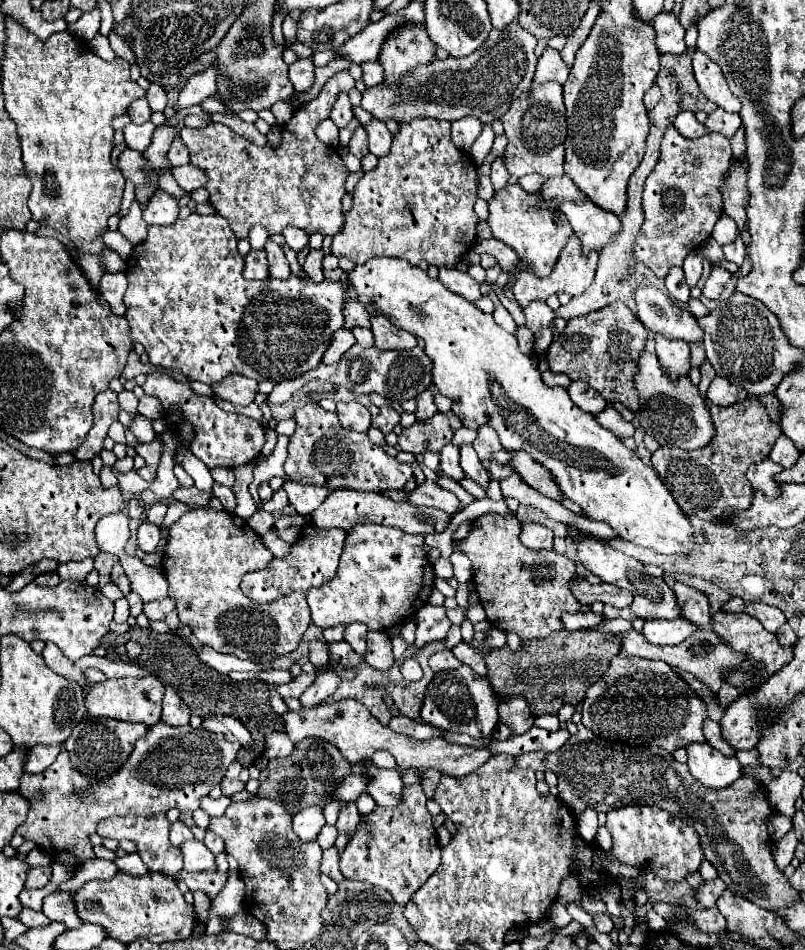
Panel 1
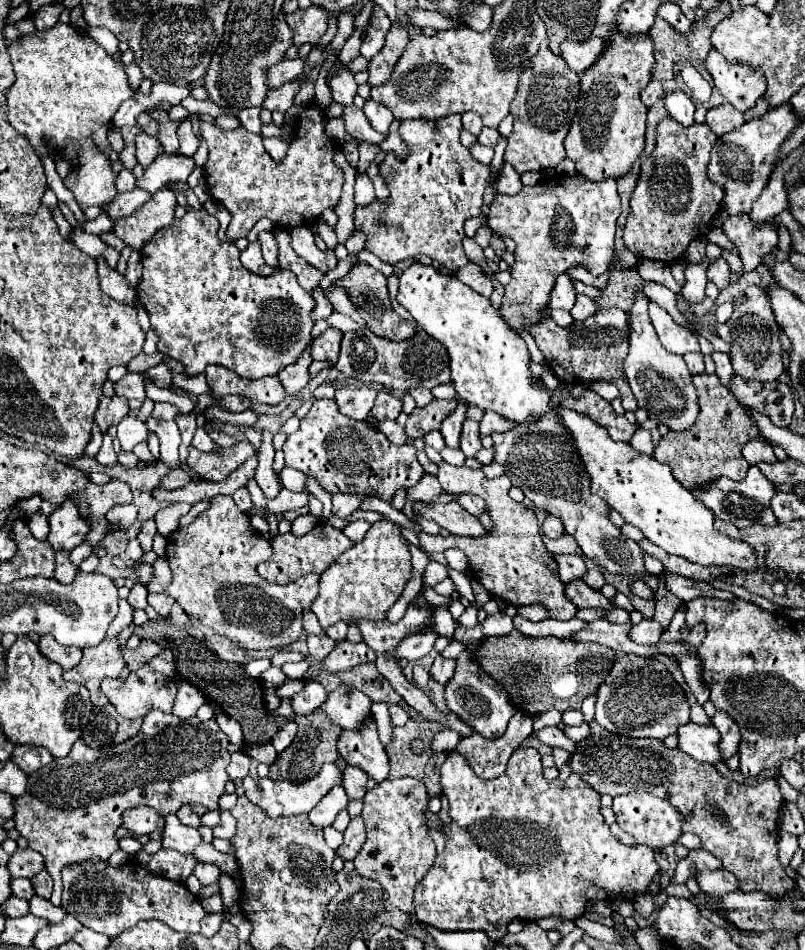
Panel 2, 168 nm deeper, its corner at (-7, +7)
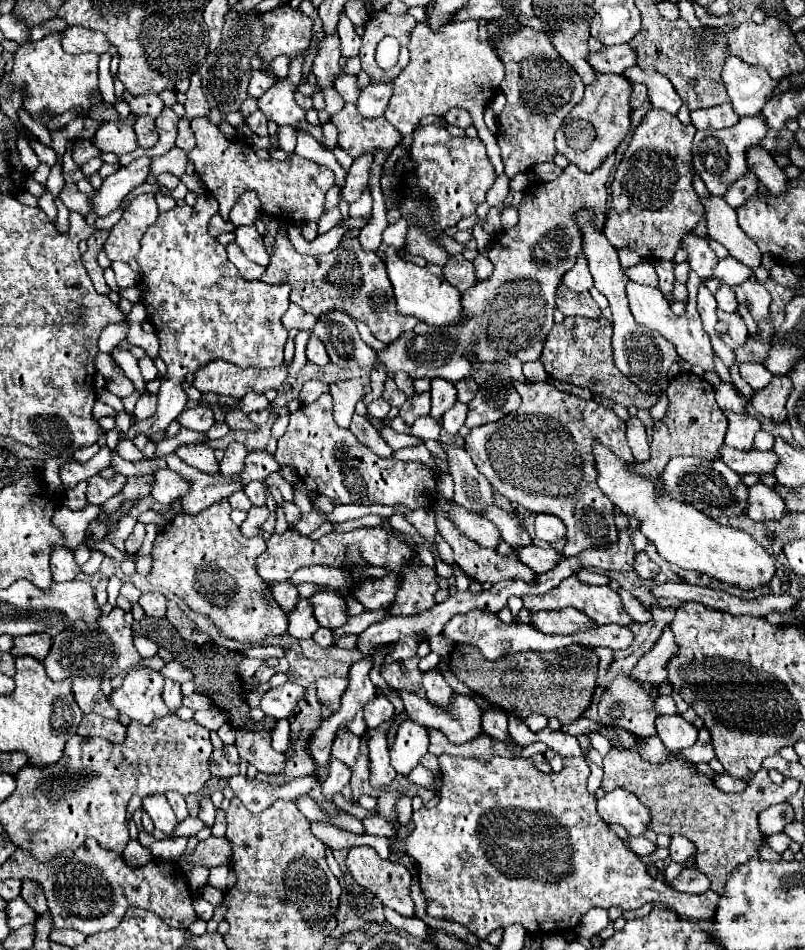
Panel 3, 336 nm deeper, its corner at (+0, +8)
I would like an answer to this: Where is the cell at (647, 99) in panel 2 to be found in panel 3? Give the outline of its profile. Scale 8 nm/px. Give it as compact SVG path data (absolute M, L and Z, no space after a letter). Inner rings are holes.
M633 85L633 91L631 91L631 109L639 109L643 103L647 101L647 87L645 85Z

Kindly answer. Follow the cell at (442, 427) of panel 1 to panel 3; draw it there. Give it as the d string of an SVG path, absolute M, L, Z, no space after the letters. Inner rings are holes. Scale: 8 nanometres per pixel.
M421 393L421 395L409 397L409 399L403 403L403 407L401 407L401 411L399 411L399 417L401 417L407 425L413 425L413 421L415 421L417 417L429 415L429 411L431 411L431 397L429 397L429 393Z

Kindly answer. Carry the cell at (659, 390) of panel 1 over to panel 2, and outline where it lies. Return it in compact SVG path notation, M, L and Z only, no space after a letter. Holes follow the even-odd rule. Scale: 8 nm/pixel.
M638 294L636 304L628 312L630 324L630 352L624 360L624 374L628 376L630 388L638 400L638 408L648 410L648 418L656 424L666 424L672 432L686 432L698 418L698 394L692 384L692 374L684 358L670 354L658 340L648 316L648 298Z

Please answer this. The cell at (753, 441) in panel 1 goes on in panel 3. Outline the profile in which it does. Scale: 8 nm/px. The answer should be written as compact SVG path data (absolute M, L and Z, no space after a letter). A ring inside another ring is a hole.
M693 373L675 375L667 387L667 399L669 399L667 413L663 421L661 419L655 421L653 427L651 459L645 463L635 463L637 465L635 473L649 481L655 481L657 475L663 473L667 461L675 455L695 455L703 459L715 459L725 437L725 427L727 427L725 415L717 407L713 387L705 379Z

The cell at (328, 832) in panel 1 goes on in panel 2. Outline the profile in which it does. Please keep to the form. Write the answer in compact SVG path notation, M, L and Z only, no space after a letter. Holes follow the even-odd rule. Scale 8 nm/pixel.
M328 826L324 828L324 836L326 836L326 844L336 850L340 844L342 844L342 832L338 832L334 826Z

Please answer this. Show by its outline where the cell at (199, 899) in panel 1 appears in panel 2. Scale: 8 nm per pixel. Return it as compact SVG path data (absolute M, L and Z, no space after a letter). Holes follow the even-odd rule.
M198 864L194 876L200 880L202 886L216 884L218 882L218 876L220 876L220 868L216 868L214 864Z

